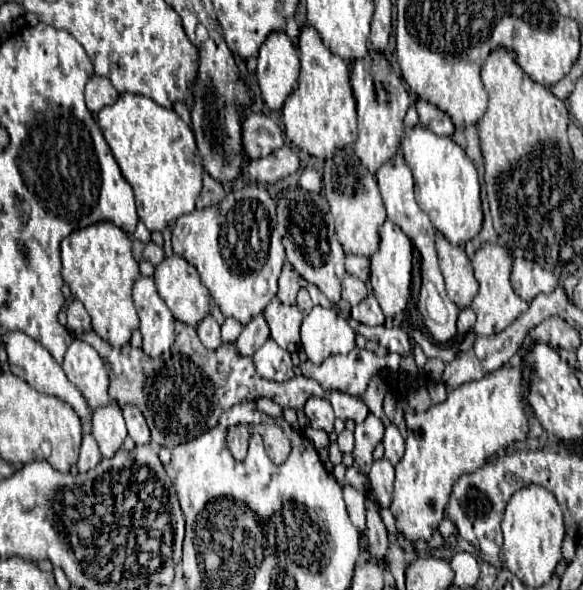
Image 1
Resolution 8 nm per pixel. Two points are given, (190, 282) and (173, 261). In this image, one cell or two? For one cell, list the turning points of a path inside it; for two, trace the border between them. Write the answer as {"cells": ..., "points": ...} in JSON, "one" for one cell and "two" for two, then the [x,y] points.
{"cells":"one","points":[[188,282]]}

